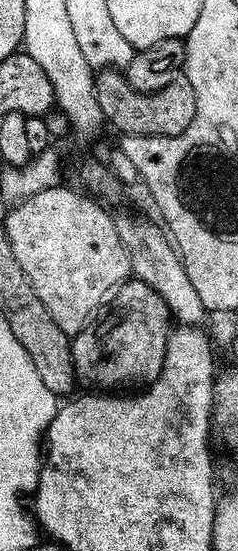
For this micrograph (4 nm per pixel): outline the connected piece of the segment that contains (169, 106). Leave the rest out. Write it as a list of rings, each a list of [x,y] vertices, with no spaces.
[[[104,70],[95,77],[96,101],[100,103],[100,113],[105,121],[117,128],[117,133],[126,136],[177,136],[192,125],[196,117],[196,100],[191,83],[173,82],[156,93],[142,93],[131,87],[124,74],[112,70]]]

